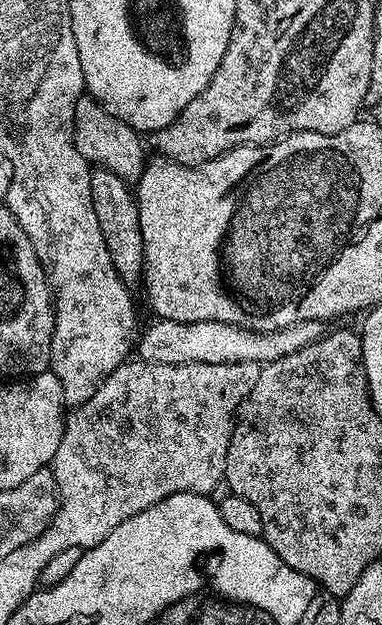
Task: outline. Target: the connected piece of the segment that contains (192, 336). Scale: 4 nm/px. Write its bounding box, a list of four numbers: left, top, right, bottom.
[137,318,325,365]

